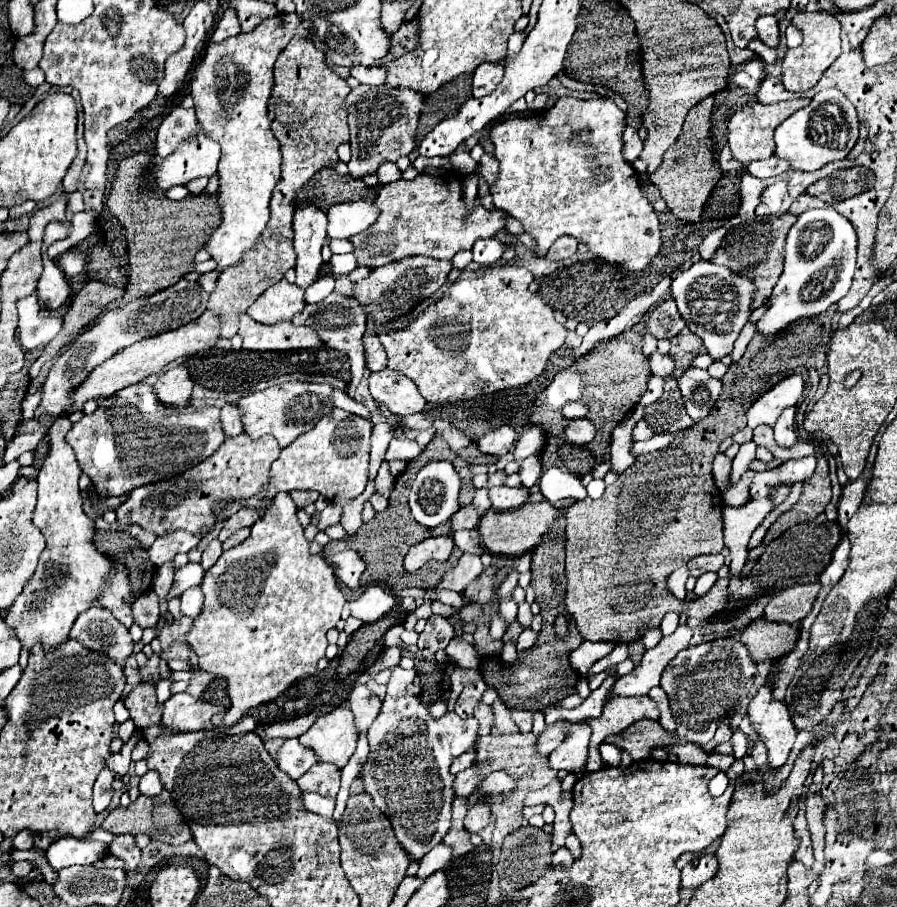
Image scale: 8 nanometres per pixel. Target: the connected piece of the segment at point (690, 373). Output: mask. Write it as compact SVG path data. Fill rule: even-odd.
M688 369L678 379L678 385L680 385L688 415L694 421L700 421L706 415L710 415L722 391L722 383L718 379L712 379L704 369Z

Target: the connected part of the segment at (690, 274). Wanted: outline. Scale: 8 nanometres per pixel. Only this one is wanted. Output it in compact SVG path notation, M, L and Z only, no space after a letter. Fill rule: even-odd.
M696 261L672 281L672 295L678 303L682 319L690 331L694 331L704 341L708 355L714 361L732 353L740 329L752 315L754 289L756 287L750 277L738 275L730 267L720 267L710 261Z

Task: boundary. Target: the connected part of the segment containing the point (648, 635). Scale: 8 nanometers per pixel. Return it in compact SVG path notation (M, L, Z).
M660 627L650 629L642 637L642 642L646 649L654 648L662 638Z

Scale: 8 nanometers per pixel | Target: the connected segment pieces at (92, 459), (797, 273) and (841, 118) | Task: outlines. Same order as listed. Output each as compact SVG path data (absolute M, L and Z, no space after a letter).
M148 383L124 387L122 391L116 391L114 395L102 399L98 403L98 409L92 415L84 415L80 421L76 421L66 435L66 441L76 453L80 469L90 475L98 495L102 497L122 497L140 485L172 479L174 475L180 475L182 471L210 457L224 439L226 435L222 431L218 407L196 409L188 405L186 411L170 411L170 407L162 407L158 399L154 399L154 389Z
M832 207L812 209L798 217L786 239L786 259L780 281L772 289L772 297L766 301L770 307L766 315L756 323L756 329L764 335L776 335L792 321L820 315L830 305L838 303L850 289L856 269L858 237L852 223Z
M822 89L808 107L792 113L774 133L776 157L788 159L792 169L818 171L824 165L846 159L858 139L858 115L854 105L838 89Z

